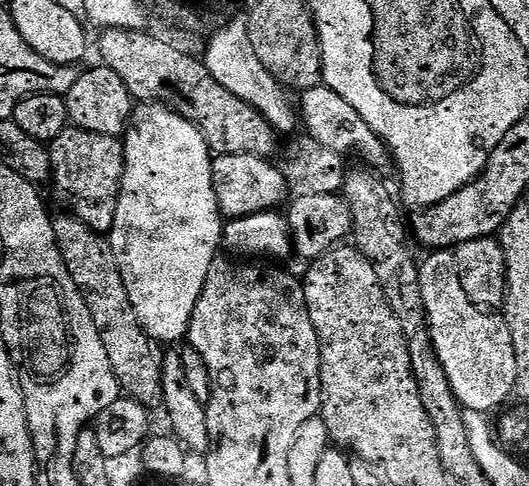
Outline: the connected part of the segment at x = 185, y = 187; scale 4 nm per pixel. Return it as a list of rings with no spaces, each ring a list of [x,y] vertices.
[[[139,103],[132,108],[131,120],[128,121],[126,130],[121,138],[123,142],[123,182],[119,188],[117,199],[117,211],[113,219],[113,227],[109,234],[109,240],[113,247],[113,255],[117,259],[117,267],[121,271],[121,279],[125,279],[125,291],[129,291],[129,303],[133,303],[133,311],[137,314],[137,323],[146,331],[152,342],[159,341],[183,341],[191,326],[193,307],[197,307],[197,299],[205,287],[205,279],[209,275],[209,267],[220,256],[223,243],[223,227],[225,218],[219,212],[217,195],[213,191],[213,175],[211,163],[213,154],[211,148],[205,143],[201,131],[189,119],[177,115],[166,105],[158,103]]]

